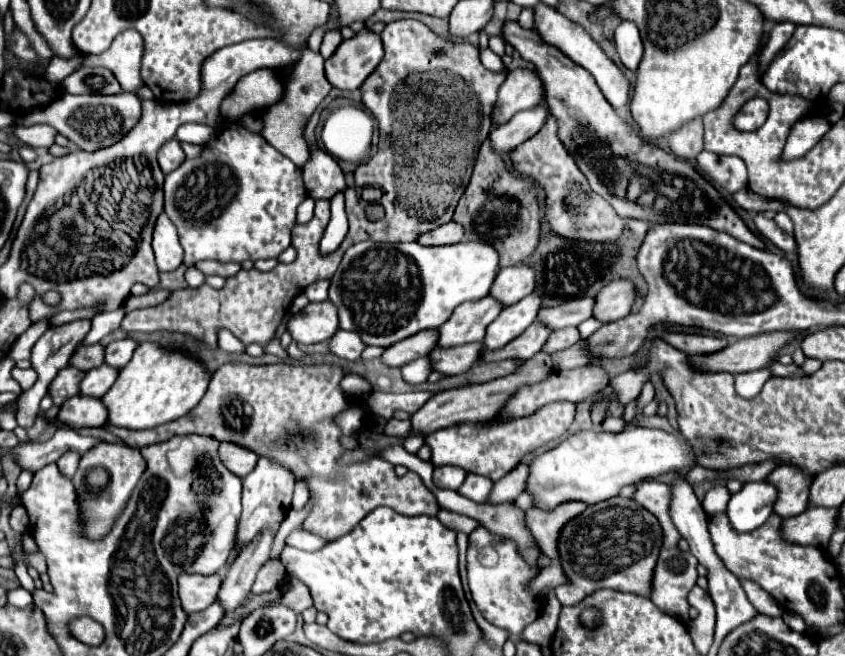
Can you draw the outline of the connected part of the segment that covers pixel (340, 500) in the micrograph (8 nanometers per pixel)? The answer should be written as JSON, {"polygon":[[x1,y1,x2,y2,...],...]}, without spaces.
{"polygon":[[224,363,210,381,210,387,202,401,182,419,176,419,172,423,164,423,164,427,154,427,148,431,134,431,134,429,124,429,124,427,112,427,110,423,104,423,102,427,110,431,112,435,120,437,126,445,136,445,136,447,146,447,154,445,160,441,166,441,174,435,208,435,218,441,228,441,236,443,240,447,246,447,254,451,258,457,270,457,280,463,284,463,296,479,304,479,308,489,310,489,310,513,304,519,304,529,308,533,314,533,326,541,334,541,348,531,356,527,370,511,374,511,380,505,386,505,394,509,396,513,404,513,408,517,416,515,436,515,440,511,440,505,436,503,436,497,432,491,424,485,418,473,408,471,404,477,396,477,394,465,380,459,372,457,364,463,352,463,352,465,342,465,340,457,344,455,344,447,340,445,342,429,334,423,334,417,356,403,342,391,340,381,346,377,346,371,338,365,290,365,290,363,276,363,276,365,246,365,246,363]]}

